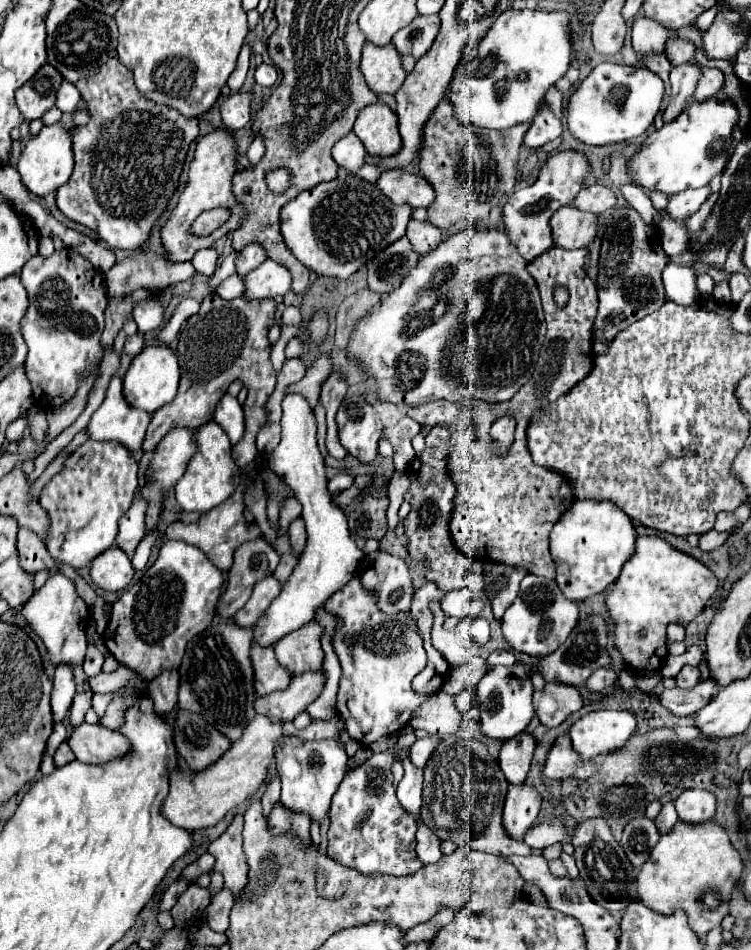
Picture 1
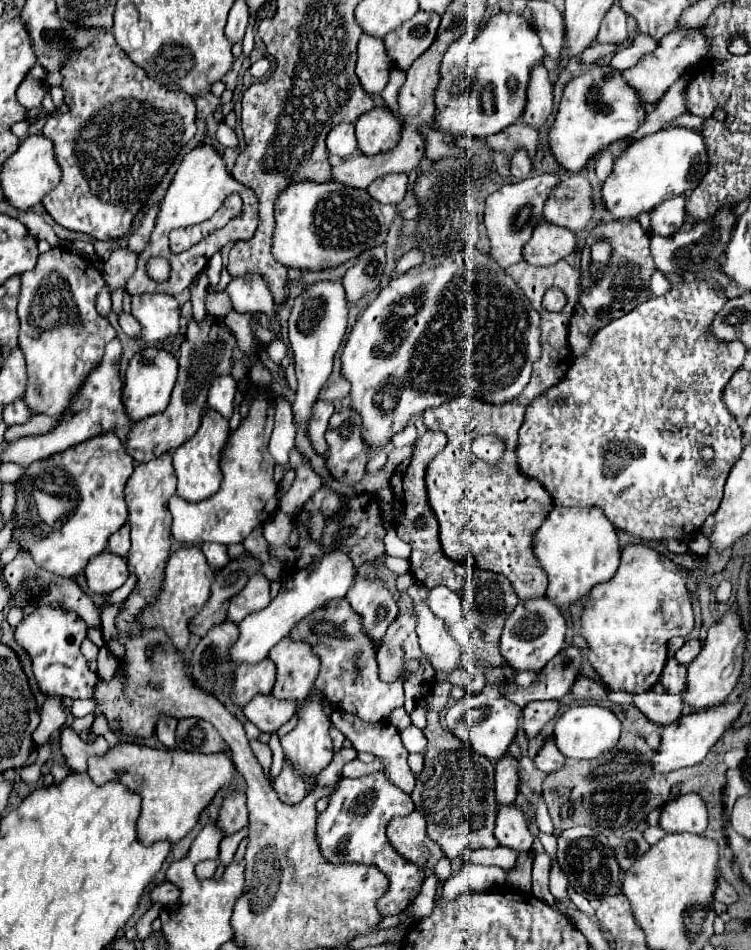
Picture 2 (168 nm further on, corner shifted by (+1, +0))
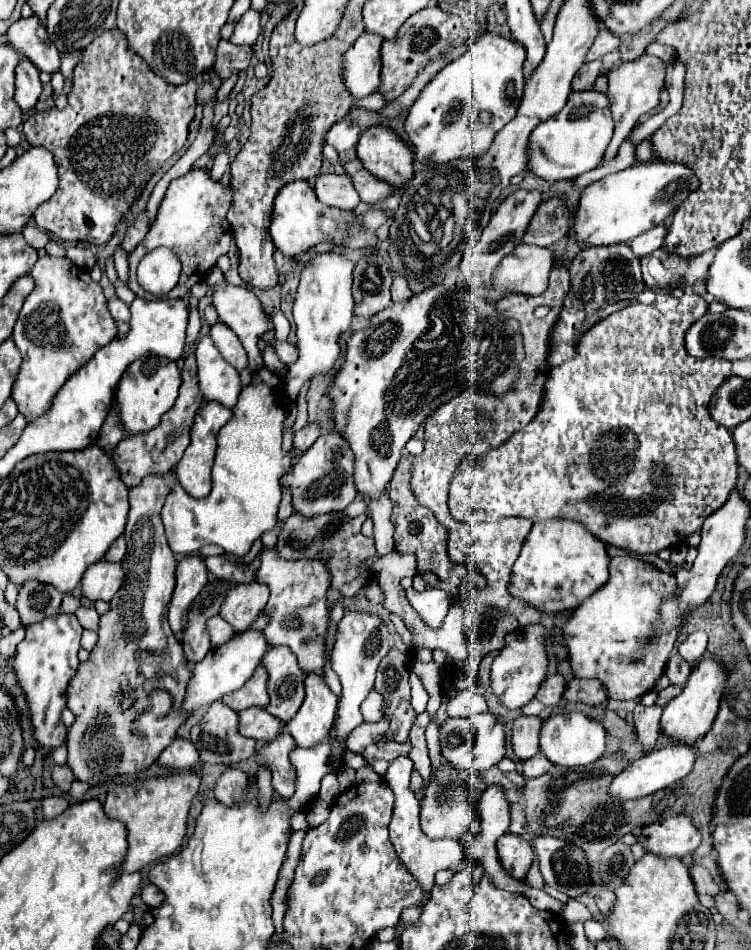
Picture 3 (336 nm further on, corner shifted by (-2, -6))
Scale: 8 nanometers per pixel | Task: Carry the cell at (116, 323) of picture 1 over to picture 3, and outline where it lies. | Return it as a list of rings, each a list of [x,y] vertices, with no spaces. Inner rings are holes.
[[[144,211],[144,213],[136,215],[136,219],[128,225],[124,241],[122,241],[122,247],[130,253],[132,247],[136,247],[136,243],[140,243],[140,239],[144,239],[148,229],[150,229],[150,219],[148,219],[148,213]]]

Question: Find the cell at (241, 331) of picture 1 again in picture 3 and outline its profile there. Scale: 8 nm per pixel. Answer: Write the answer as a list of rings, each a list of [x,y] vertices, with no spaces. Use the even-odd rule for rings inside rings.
[[[190,353],[184,359],[184,367],[182,367],[182,385],[180,385],[180,393],[178,399],[174,403],[174,407],[162,417],[160,425],[154,427],[148,433],[140,433],[140,435],[128,435],[124,437],[116,449],[112,451],[112,461],[116,463],[116,469],[120,473],[120,479],[128,485],[128,487],[136,487],[142,483],[144,477],[148,475],[164,475],[168,471],[174,469],[174,465],[178,463],[178,459],[184,455],[184,449],[190,443],[190,427],[194,423],[194,415],[196,411],[202,407],[202,395],[198,391],[198,379],[196,379],[196,357],[194,353]]]

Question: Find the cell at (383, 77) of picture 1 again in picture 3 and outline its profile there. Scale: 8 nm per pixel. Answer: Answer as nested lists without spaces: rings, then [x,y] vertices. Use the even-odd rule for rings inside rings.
[[[364,31],[344,53],[342,79],[354,99],[368,97],[380,85],[380,47],[382,37]]]

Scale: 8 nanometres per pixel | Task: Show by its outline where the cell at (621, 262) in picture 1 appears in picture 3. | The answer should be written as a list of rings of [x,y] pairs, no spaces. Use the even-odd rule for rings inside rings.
[[[622,243],[612,247],[582,249],[570,265],[570,291],[564,297],[560,317],[550,335],[548,365],[558,367],[566,359],[572,359],[572,355],[576,355],[576,345],[580,337],[592,325],[596,325],[610,313],[634,303],[638,293],[642,293],[644,289],[646,287],[640,273],[640,261],[632,255],[632,249],[628,245]]]

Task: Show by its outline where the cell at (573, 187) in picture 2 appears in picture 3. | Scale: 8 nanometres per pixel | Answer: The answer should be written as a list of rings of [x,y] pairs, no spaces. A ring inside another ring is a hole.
[[[548,199],[536,209],[520,243],[548,247],[568,235],[568,221],[570,213],[562,199]]]

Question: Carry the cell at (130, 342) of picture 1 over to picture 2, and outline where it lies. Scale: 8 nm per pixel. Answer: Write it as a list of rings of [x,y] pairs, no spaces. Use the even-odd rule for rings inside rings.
[[[121,313],[121,315],[119,315],[119,325],[121,325],[121,329],[123,329],[131,339],[137,339],[137,337],[141,335],[141,325],[139,325],[139,321],[137,321],[133,315]]]

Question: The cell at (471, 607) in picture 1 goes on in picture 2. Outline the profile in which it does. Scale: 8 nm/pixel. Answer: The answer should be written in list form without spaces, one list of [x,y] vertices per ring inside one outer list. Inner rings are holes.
[[[435,587],[429,591],[429,599],[427,599],[429,609],[441,617],[445,623],[457,623],[463,617],[463,603],[461,603],[461,595],[447,589],[447,587]]]

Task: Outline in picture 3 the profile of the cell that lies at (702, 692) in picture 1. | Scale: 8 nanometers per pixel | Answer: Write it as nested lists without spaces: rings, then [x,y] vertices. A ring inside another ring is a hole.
[[[638,703],[634,709],[634,729],[644,751],[654,749],[660,737],[660,715],[662,715],[662,707],[656,705],[644,707]]]

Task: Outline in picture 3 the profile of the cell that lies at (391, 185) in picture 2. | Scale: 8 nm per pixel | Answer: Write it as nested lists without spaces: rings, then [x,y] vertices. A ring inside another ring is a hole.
[[[358,159],[344,161],[344,173],[352,179],[352,185],[364,203],[378,203],[390,197],[392,193],[392,187],[388,187],[386,183],[378,181],[372,173],[368,173]]]

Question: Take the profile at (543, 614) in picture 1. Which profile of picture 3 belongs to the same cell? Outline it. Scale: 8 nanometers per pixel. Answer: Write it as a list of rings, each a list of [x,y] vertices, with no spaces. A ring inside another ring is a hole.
[[[540,625],[516,629],[506,639],[506,647],[496,655],[492,669],[490,669],[490,687],[494,695],[502,701],[508,709],[520,709],[530,699],[534,699],[536,691],[540,689],[540,683],[546,677],[546,651],[544,651],[544,629]]]

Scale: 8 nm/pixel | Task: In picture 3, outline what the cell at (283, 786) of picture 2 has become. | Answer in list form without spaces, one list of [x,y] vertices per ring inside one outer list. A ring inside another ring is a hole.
[[[280,731],[280,735],[260,747],[256,751],[256,761],[260,767],[268,767],[272,773],[272,787],[276,793],[288,797],[294,791],[294,771],[288,759],[288,753],[292,751],[294,739],[288,735],[288,731]]]

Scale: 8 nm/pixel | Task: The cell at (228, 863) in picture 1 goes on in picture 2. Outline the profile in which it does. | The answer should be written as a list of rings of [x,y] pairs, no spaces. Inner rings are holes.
[[[233,793],[223,801],[217,825],[223,837],[231,837],[233,833],[241,831],[247,825],[247,807],[243,793]]]

